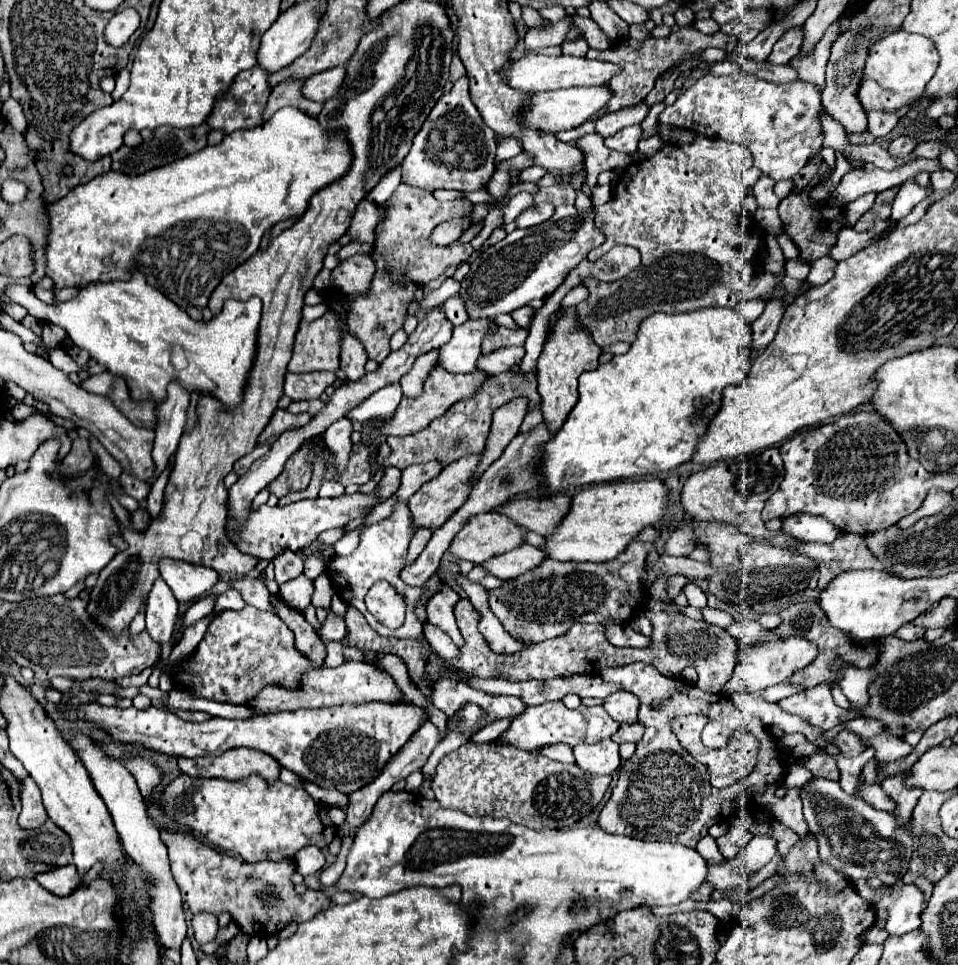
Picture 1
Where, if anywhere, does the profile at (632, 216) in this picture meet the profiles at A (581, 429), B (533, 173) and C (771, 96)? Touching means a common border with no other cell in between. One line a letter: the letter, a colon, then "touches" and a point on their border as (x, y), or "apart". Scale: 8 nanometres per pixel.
A: touches (675, 313)
B: apart
C: touches (727, 141)

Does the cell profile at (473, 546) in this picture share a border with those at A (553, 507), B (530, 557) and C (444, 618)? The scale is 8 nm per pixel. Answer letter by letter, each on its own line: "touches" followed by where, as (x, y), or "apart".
A: touches (512, 519)
B: touches (503, 553)
C: apart

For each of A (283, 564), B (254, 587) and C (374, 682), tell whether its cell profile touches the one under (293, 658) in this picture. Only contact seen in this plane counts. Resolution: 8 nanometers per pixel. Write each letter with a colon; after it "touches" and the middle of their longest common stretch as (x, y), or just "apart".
A: apart
B: touches (260, 609)
C: touches (281, 687)

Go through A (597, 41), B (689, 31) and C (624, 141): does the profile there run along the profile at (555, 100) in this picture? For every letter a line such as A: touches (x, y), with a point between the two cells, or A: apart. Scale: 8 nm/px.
A: apart
B: touches (610, 100)
C: apart

